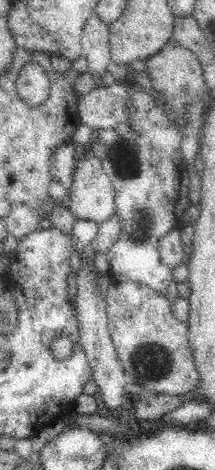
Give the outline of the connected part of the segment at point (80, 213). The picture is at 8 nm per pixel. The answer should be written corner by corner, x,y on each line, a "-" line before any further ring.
88,155
83,160
76,162
73,174
72,186
67,194
69,198
69,211
76,219
87,219
101,224
110,216
115,215
116,191
111,177
103,168
103,161
99,158

